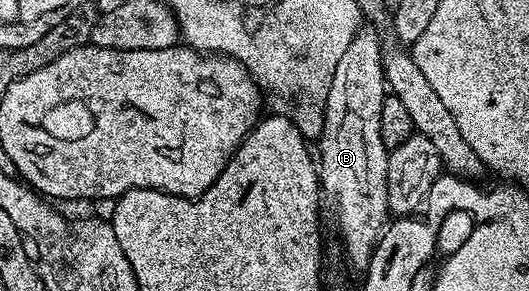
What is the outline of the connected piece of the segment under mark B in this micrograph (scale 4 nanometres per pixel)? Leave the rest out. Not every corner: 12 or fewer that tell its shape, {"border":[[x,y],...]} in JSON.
{"border":[[380,34],[333,71],[317,139],[351,265],[388,224]]}

